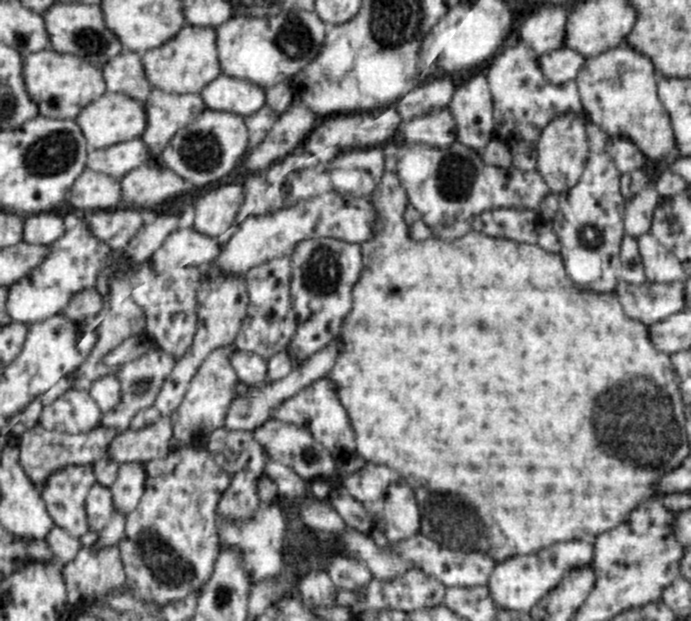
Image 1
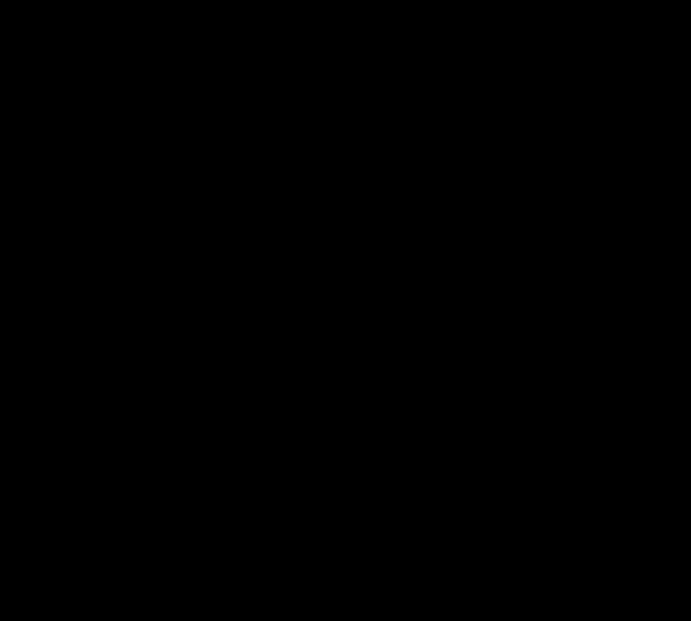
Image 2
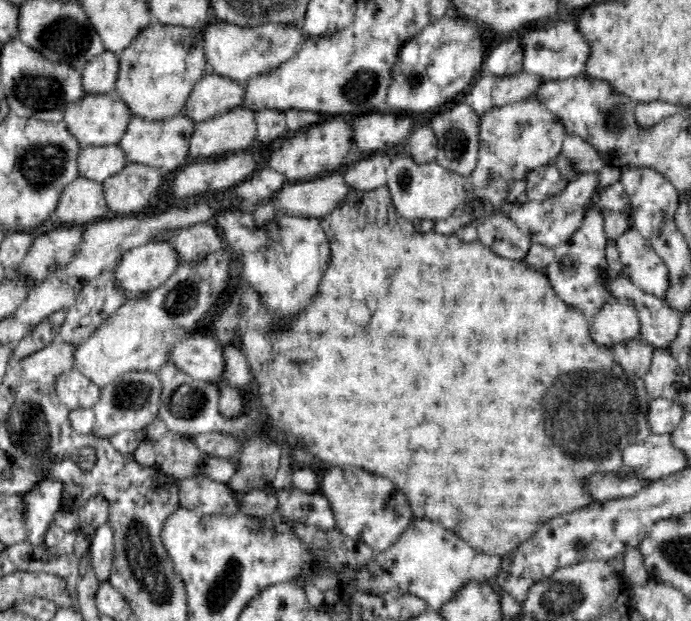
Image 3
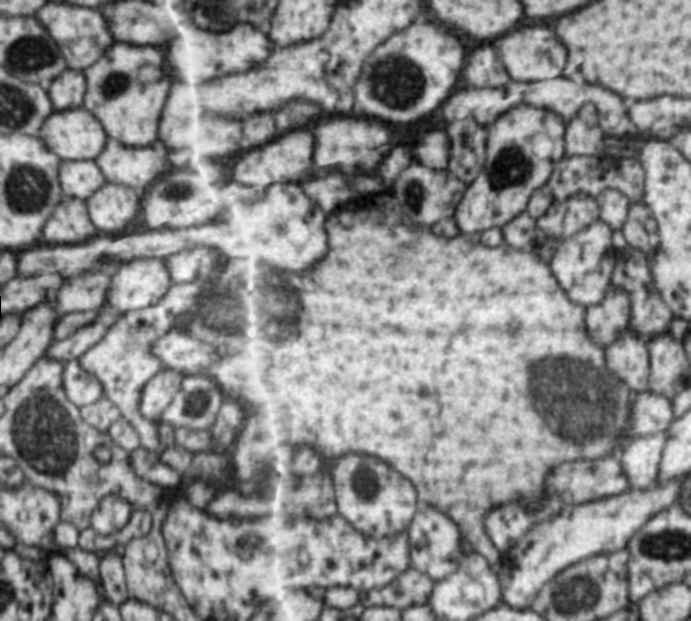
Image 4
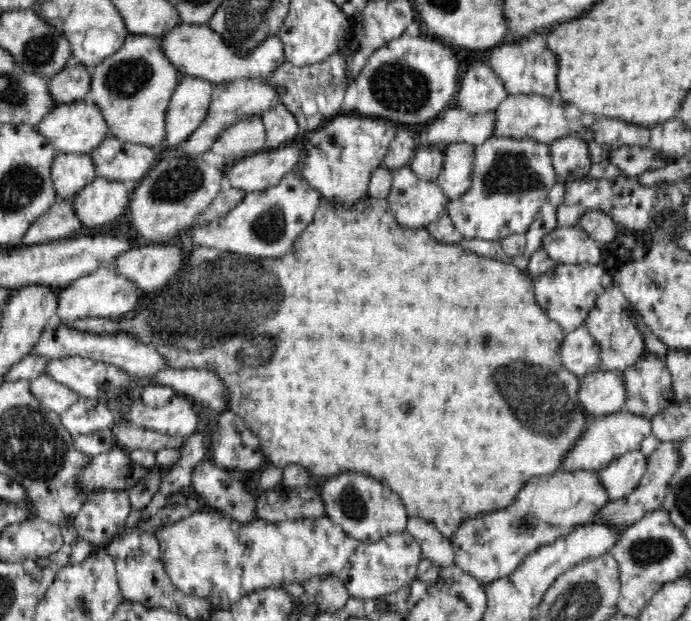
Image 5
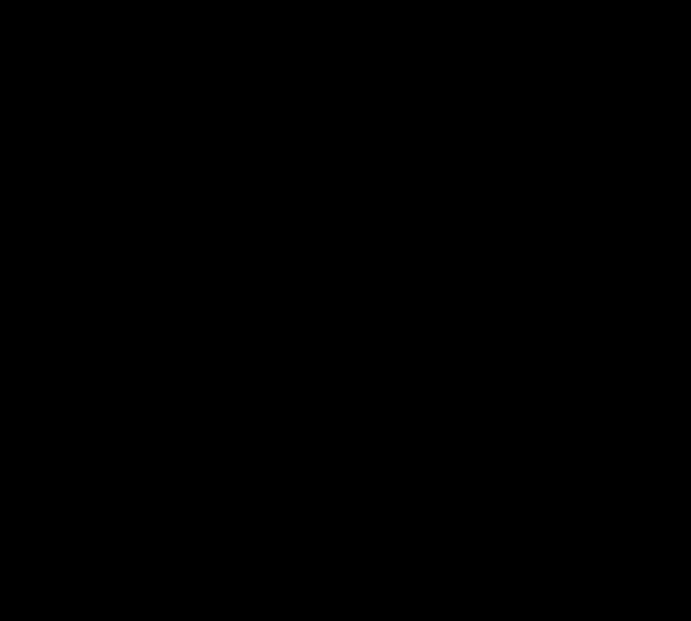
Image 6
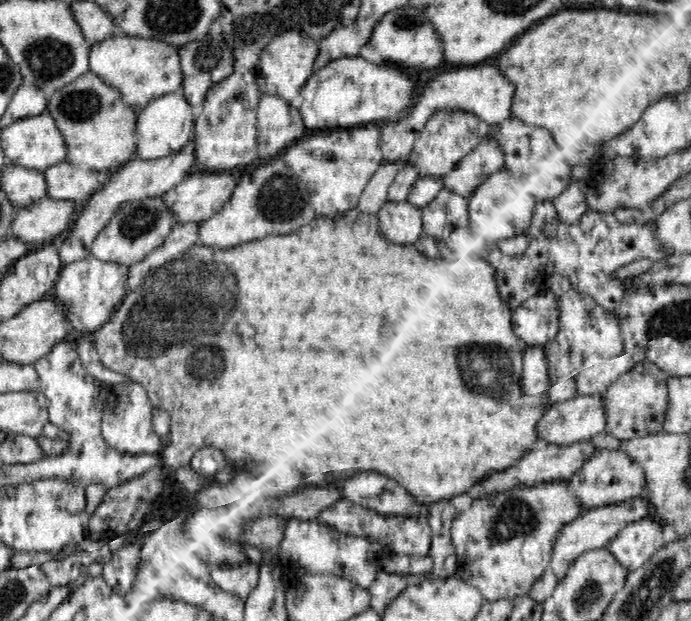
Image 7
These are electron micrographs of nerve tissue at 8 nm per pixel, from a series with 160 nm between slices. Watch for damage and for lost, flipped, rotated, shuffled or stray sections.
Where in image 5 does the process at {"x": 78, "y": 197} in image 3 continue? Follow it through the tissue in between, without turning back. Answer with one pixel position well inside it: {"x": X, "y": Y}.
{"x": 60, "y": 223}

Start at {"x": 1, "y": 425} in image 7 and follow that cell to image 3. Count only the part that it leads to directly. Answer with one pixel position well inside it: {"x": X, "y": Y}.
{"x": 75, "y": 390}

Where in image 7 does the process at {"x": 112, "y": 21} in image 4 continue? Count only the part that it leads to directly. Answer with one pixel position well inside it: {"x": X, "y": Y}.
{"x": 96, "y": 25}

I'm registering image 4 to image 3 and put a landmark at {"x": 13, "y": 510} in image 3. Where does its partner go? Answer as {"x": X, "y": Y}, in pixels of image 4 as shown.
{"x": 26, "y": 507}

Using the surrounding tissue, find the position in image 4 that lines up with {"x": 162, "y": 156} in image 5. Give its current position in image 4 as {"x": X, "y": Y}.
{"x": 152, "y": 169}

